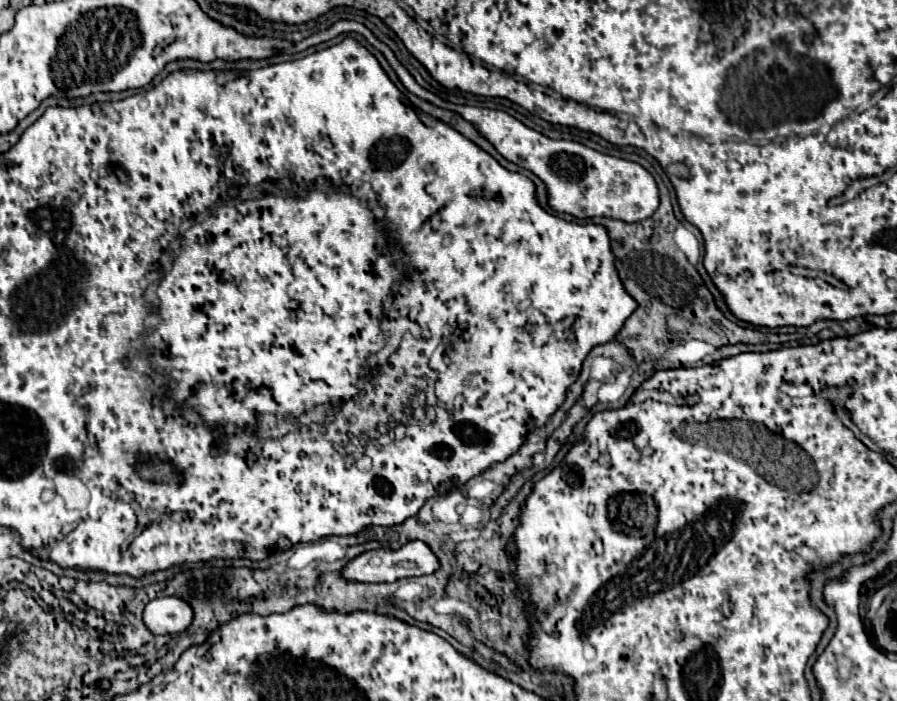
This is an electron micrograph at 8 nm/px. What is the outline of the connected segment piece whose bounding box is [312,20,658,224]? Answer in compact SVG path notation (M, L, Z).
M348 20L336 22L332 28L314 34L312 36L312 46L320 44L320 42L328 42L328 40L332 40L340 34L348 34L348 32L362 34L376 50L380 50L386 56L388 64L398 74L400 82L409 92L436 106L440 106L440 108L458 112L464 120L474 124L476 130L508 162L534 172L546 184L548 206L552 210L566 212L566 214L572 214L576 218L606 216L606 218L614 218L614 220L622 220L622 222L630 222L630 224L632 222L642 222L656 212L656 208L658 208L658 188L656 188L656 182L654 182L652 174L648 170L644 170L640 164L600 154L600 152L596 152L592 148L586 148L584 144L578 144L578 142L552 140L552 138L548 138L540 132L534 132L534 130L526 128L522 122L518 122L516 118L512 118L510 114L506 114L502 110L476 108L476 106L456 106L456 104L440 100L440 97L421 87L408 70L394 58L392 50L386 44L382 44L366 26L362 26L358 22L348 22Z

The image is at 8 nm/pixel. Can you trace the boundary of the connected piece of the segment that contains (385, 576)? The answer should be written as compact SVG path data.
M408 542L406 546L398 548L398 550L390 550L390 548L378 548L378 550L368 550L362 552L360 556L356 556L354 560L350 560L344 568L342 568L342 578L348 582L394 582L400 578L408 578L408 576L424 576L424 574L432 574L434 570L438 570L438 558L430 552L430 548L424 542Z

